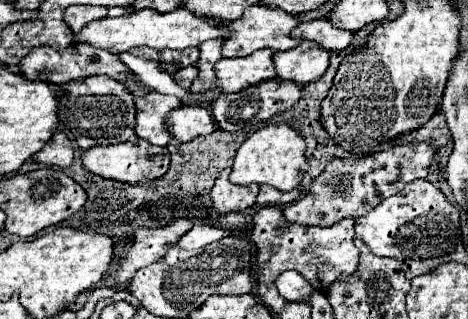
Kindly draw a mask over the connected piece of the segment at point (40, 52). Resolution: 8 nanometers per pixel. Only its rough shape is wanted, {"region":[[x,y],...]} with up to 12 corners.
{"region":[[72,43],[38,45],[18,63],[26,79],[54,85],[78,77],[132,77],[118,55]]}

